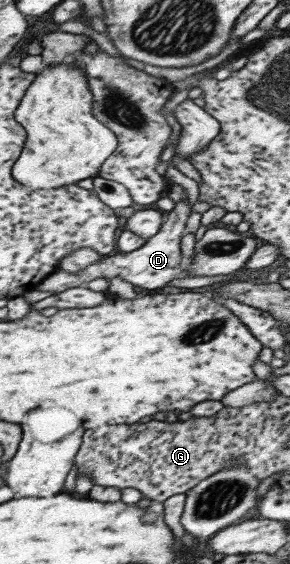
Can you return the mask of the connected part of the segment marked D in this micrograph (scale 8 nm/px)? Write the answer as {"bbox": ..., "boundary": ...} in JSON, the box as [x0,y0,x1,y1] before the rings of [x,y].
{"bbox":[35,197,190,294],"boundary":[[[184,197],[180,201],[173,203],[173,208],[164,213],[163,222],[160,224],[158,232],[148,238],[142,244],[142,247],[130,251],[130,253],[113,252],[106,254],[101,256],[100,260],[90,263],[86,268],[82,268],[82,270],[76,273],[68,273],[58,267],[44,279],[40,280],[40,283],[35,285],[35,289],[38,291],[50,291],[50,293],[56,294],[70,287],[84,286],[87,281],[92,281],[92,279],[109,280],[112,277],[118,277],[118,279],[122,279],[122,281],[126,281],[126,283],[132,286],[148,289],[152,292],[162,290],[167,287],[170,281],[187,277],[186,271],[182,267],[183,259],[179,250],[179,241],[183,235],[189,214],[190,204],[186,197]]]}

